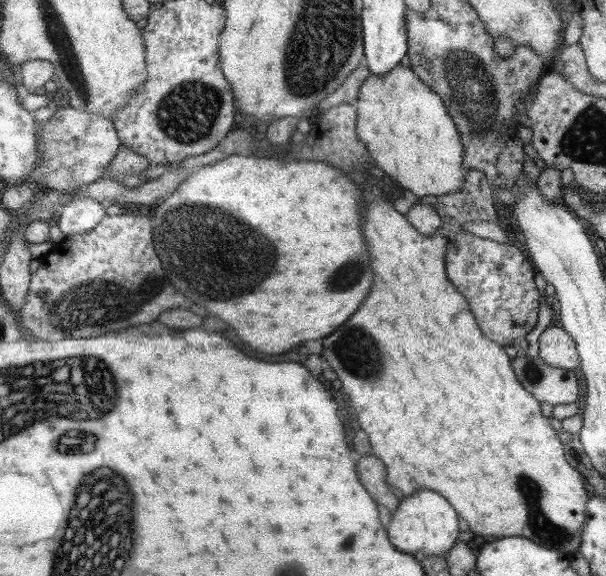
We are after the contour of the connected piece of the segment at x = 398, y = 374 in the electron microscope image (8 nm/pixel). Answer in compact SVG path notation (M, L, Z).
M366 189L364 235L368 235L368 247L372 247L372 267L376 267L376 287L372 287L372 295L368 295L368 303L364 303L364 307L360 307L360 311L352 315L352 323L346 323L344 327L340 327L340 331L336 331L336 335L328 335L328 339L322 341L322 351L324 351L322 357L326 357L332 371L342 381L342 391L348 395L350 405L356 409L358 421L370 437L374 455L380 457L386 465L386 479L390 486L398 488L405 496L416 493L420 488L440 491L444 499L452 499L452 507L456 507L457 512L460 511L460 517L468 521L470 529L478 535L522 537L543 544L544 547L552 548L554 551L573 555L583 545L582 529L587 525L587 521L584 521L584 505L588 497L582 483L582 475L576 469L572 469L564 459L564 445L560 443L556 431L550 427L550 418L546 419L542 415L540 403L520 383L512 367L512 359L504 353L504 349L495 340L483 335L470 304L448 280L445 271L445 256L449 245L447 234L447 227L442 226L434 234L425 236L409 219L400 215L388 200L374 197L374 193Z

